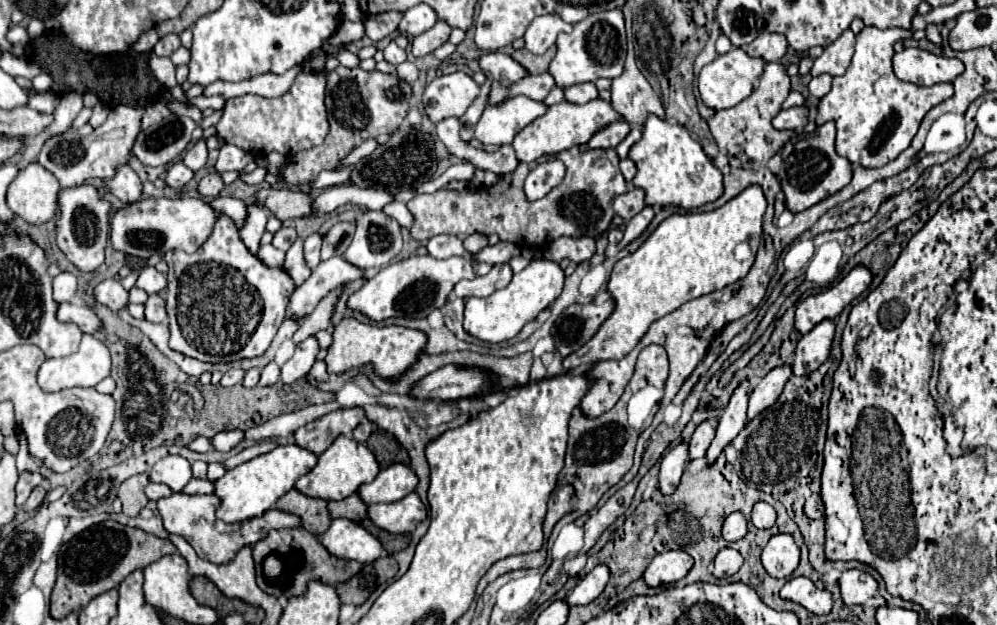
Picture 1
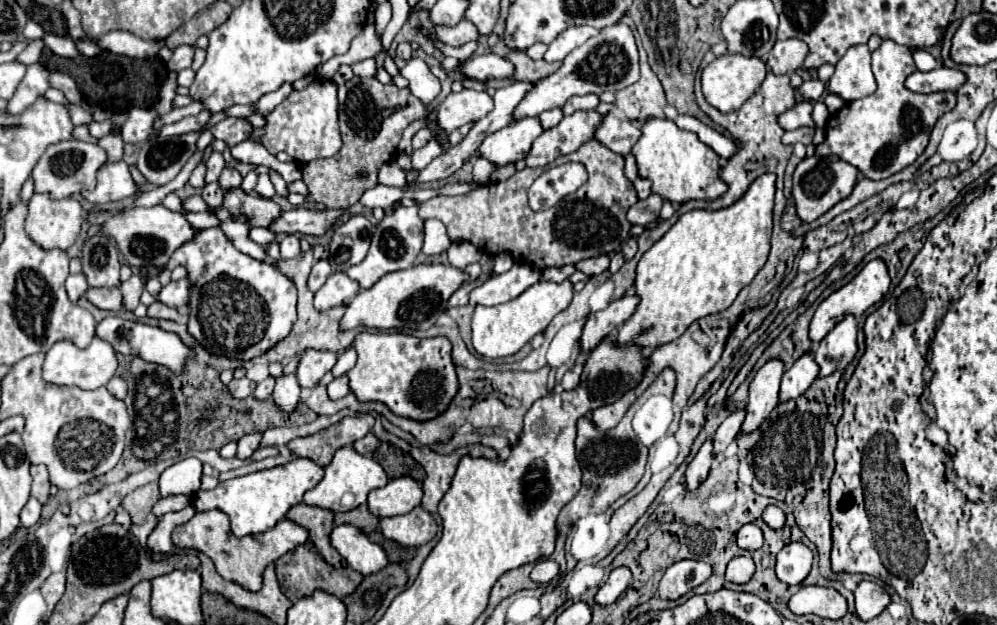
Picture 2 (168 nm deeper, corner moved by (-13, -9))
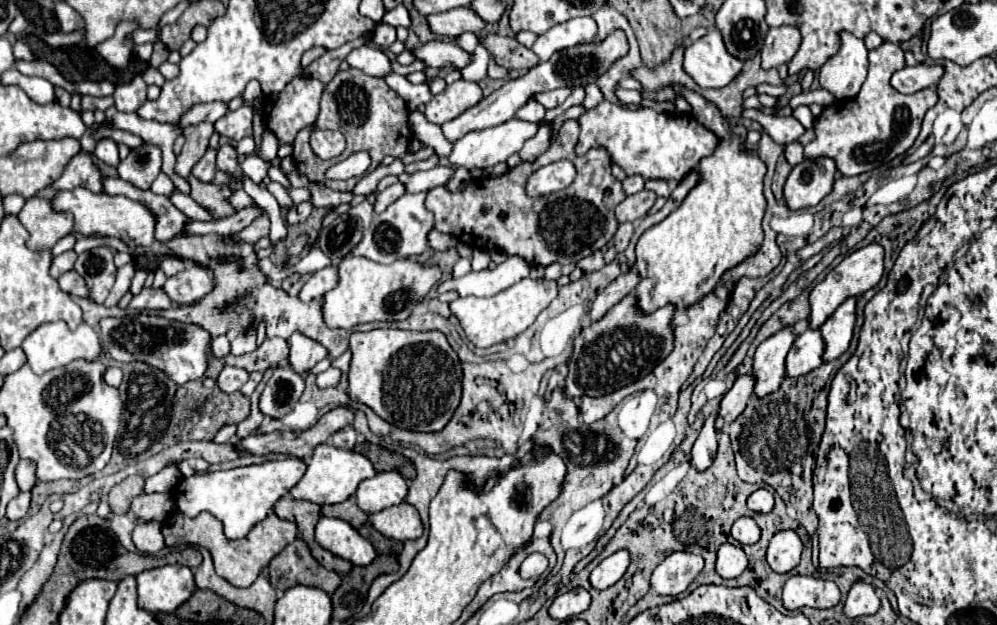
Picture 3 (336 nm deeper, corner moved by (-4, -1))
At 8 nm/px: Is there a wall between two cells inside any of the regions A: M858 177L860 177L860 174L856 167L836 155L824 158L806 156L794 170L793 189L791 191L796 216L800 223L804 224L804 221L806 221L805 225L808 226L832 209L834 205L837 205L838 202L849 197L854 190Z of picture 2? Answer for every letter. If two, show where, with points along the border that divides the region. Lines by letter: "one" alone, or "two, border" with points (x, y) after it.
A: one

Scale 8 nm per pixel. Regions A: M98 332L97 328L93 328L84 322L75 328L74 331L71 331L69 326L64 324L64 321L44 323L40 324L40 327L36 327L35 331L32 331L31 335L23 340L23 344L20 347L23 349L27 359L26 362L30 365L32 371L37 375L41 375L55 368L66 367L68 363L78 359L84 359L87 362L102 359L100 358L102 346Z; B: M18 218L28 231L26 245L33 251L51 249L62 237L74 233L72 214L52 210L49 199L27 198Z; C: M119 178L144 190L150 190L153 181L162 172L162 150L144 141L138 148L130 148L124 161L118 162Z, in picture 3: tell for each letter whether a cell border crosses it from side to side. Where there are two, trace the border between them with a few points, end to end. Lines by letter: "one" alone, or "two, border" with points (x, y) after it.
A: one
B: one
C: one

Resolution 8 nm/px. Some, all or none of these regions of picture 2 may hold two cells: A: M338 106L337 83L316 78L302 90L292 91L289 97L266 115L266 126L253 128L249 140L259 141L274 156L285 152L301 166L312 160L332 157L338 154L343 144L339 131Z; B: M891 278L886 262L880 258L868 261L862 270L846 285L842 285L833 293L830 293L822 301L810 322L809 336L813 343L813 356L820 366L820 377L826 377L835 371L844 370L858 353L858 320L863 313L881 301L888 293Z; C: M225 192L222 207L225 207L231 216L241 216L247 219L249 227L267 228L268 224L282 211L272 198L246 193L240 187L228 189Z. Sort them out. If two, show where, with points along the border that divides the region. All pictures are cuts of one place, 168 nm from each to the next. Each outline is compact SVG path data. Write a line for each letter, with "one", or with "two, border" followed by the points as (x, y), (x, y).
A: one
B: two, border (858, 319), (853, 314), (845, 315), (814, 347)
C: one

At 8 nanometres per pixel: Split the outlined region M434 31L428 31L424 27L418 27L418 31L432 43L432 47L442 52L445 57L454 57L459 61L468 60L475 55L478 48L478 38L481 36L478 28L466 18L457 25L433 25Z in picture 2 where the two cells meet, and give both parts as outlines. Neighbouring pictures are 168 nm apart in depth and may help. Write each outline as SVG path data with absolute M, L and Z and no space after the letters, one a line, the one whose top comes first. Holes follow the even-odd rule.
M466 18L452 27L447 27L446 25L433 26L434 31L436 31L435 36L437 36L438 40L452 47L460 47L460 45L465 45L469 41L477 42L481 36L476 25L466 20Z
M418 27L418 31L432 43L432 47L442 52L442 55L445 55L445 57L454 57L458 59L458 62L468 60L468 58L474 56L478 48L478 43L476 41L469 41L465 45L460 45L460 47L452 47L450 45L445 45L444 42L440 42L432 31L428 31L428 29L424 29L424 27Z

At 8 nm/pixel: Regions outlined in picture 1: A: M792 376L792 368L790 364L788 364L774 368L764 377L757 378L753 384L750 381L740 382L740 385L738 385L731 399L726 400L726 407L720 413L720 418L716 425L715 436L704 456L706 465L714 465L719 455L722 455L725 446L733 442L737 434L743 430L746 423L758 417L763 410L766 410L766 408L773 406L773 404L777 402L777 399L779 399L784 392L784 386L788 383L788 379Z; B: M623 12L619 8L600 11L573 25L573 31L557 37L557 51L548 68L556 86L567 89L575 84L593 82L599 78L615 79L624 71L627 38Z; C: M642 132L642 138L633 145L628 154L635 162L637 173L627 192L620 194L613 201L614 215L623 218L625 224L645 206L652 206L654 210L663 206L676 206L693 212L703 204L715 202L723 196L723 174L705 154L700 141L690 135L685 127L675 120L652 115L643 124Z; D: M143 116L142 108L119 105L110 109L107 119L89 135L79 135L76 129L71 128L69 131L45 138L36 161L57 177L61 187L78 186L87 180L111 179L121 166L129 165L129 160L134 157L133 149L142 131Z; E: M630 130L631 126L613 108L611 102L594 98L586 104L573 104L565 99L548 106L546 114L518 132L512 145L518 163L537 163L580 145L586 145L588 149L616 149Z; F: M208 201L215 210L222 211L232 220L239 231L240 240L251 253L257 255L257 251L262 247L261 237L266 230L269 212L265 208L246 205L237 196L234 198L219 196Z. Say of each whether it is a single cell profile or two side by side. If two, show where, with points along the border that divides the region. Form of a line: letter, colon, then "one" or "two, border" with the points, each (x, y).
A: two, border (752, 384), (745, 412), (747, 421)
B: one
C: two, border (630, 185), (638, 186), (644, 192), (643, 200), (646, 205)
D: one
E: two, border (624, 121), (613, 121), (596, 133), (586, 145)
F: two, border (247, 205), (248, 215), (240, 231)

